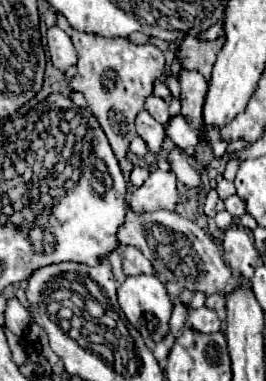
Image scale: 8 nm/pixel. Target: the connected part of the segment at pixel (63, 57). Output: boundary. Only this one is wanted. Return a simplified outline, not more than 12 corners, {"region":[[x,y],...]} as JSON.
{"region":[[58,26],[48,28],[48,52],[54,68],[76,64],[76,48]]}

